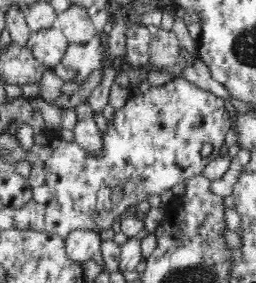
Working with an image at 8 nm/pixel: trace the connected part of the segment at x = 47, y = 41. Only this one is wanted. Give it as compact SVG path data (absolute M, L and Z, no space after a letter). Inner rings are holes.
M54 26L51 29L30 32L26 48L40 63L55 67L63 59L68 43L62 30Z

